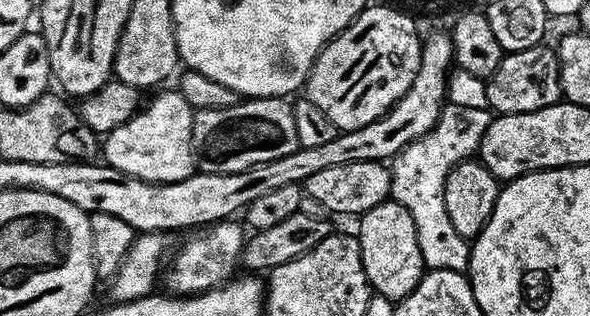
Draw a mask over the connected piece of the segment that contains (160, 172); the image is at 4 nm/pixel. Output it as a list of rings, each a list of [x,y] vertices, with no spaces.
[[[162,91],[128,123],[106,132],[104,139],[107,140],[104,143],[102,140],[101,143],[101,159],[106,166],[124,171],[135,179],[145,179],[148,183],[172,183],[193,173],[193,106],[191,107],[190,101],[179,91]]]

